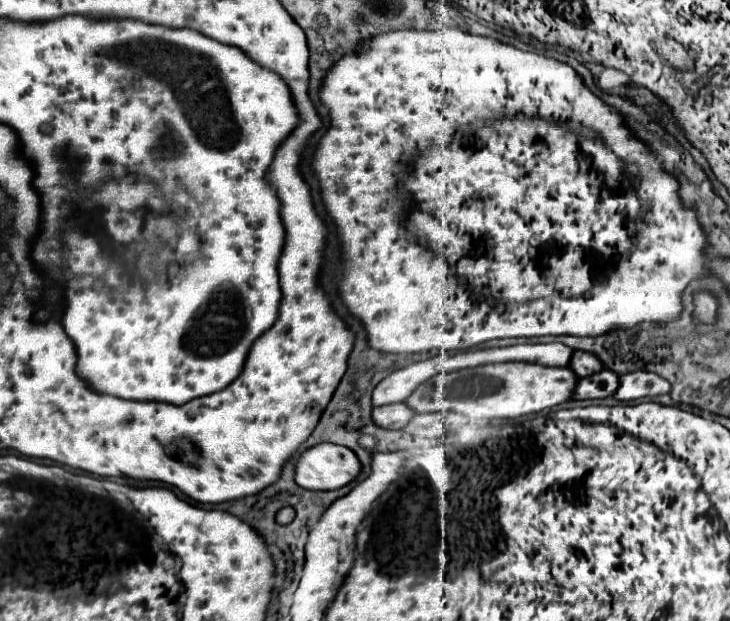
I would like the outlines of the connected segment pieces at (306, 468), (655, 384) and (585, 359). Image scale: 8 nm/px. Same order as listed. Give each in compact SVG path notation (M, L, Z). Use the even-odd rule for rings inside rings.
M338 444L308 448L296 462L296 484L308 490L336 490L350 484L360 472L358 456Z
M634 370L620 376L620 384L618 384L618 390L614 392L614 398L630 402L630 400L668 394L668 392L670 392L670 384L662 376L654 372Z
M572 352L572 358L570 358L570 364L568 368L578 374L580 378L584 376L592 376L596 372L600 372L600 360L596 360L596 356L590 356L588 352Z

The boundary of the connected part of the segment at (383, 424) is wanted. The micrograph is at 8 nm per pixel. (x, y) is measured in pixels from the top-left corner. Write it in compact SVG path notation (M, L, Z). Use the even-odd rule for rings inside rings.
M404 402L400 404L390 404L390 406L378 406L372 408L372 422L380 428L404 428L404 424L408 424L408 418L414 412L408 412L408 406Z

